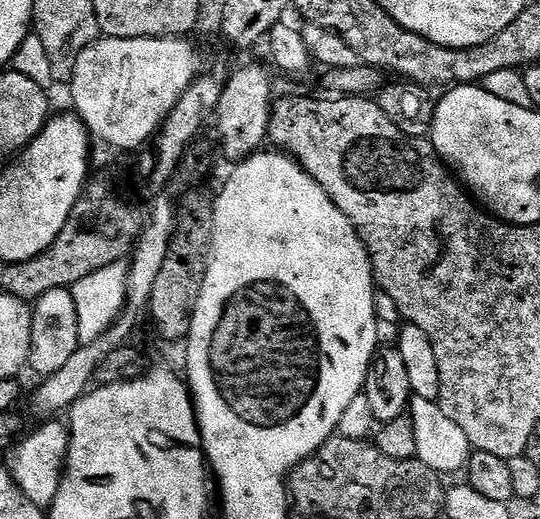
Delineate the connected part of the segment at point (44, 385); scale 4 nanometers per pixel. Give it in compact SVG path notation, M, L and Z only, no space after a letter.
M159 201L151 209L151 217L144 224L143 232L133 249L135 258L129 261L129 272L127 275L127 306L119 315L119 320L111 326L107 332L101 334L97 339L86 342L81 348L69 358L69 363L61 367L52 377L42 378L38 383L39 390L35 393L35 409L43 416L43 419L51 419L59 412L70 410L71 406L88 392L92 384L91 376L94 369L101 365L114 349L119 349L128 344L127 336L135 329L139 321L139 309L146 310L151 304L153 295L153 283L157 283L157 271L161 271L161 263L165 263L167 244L175 234L177 224L176 202Z

